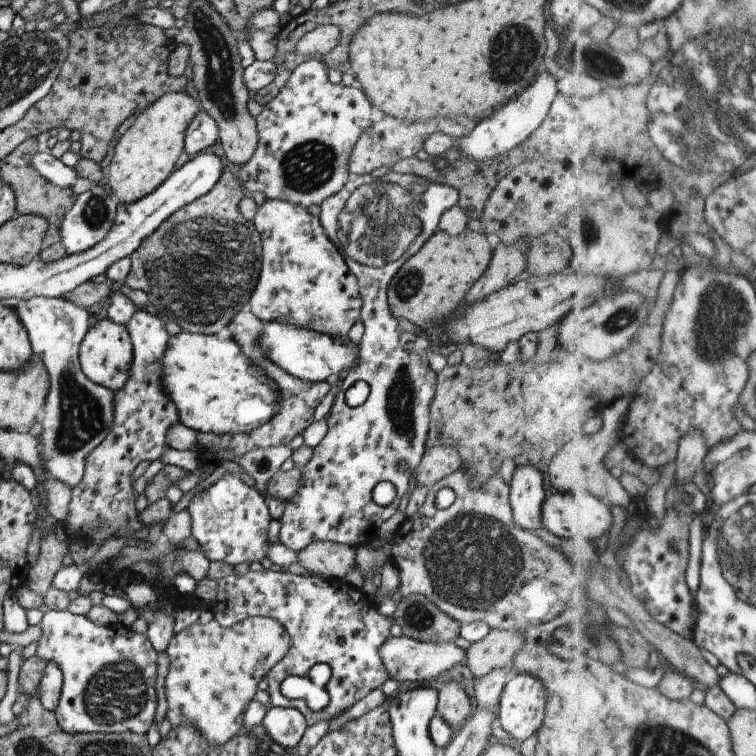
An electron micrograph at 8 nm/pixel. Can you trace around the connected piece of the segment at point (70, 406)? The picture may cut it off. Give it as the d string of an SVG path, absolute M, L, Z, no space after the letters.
M34 297L10 301L9 305L24 324L33 354L40 356L49 377L49 391L39 417L39 457L49 478L76 486L82 480L88 454L108 438L114 424L113 391L92 382L80 366L79 348L90 328L90 314L87 308L62 297Z

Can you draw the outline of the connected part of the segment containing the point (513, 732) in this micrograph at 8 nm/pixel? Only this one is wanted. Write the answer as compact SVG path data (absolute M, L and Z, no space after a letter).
M519 673L507 681L498 702L497 717L510 739L524 742L536 735L546 712L546 690L541 680Z

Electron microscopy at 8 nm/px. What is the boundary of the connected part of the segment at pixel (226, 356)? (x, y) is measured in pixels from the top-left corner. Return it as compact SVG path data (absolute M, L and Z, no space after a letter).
M186 331L170 336L168 340L168 348L162 356L162 386L176 406L180 423L197 432L218 435L250 432L266 424L274 416L280 400L280 392L271 378L244 356L234 340Z

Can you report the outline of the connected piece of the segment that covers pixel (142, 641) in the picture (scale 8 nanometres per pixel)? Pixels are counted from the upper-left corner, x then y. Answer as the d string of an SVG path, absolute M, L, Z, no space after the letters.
M45 610L41 621L42 637L37 646L37 655L44 660L54 660L63 674L61 695L54 708L58 726L64 732L80 733L122 733L146 734L154 724L156 714L158 676L158 653L154 650L146 633L138 633L126 625L100 626L88 620L86 615L72 614L66 610Z

